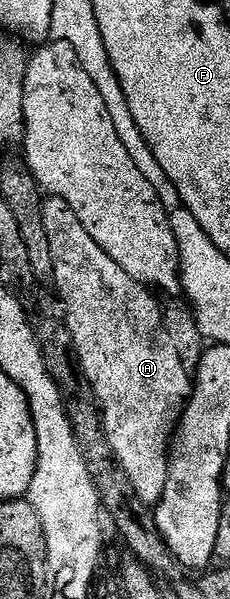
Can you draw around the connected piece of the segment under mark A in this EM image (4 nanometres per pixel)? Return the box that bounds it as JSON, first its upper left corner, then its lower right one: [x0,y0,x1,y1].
[41,197,193,505]

